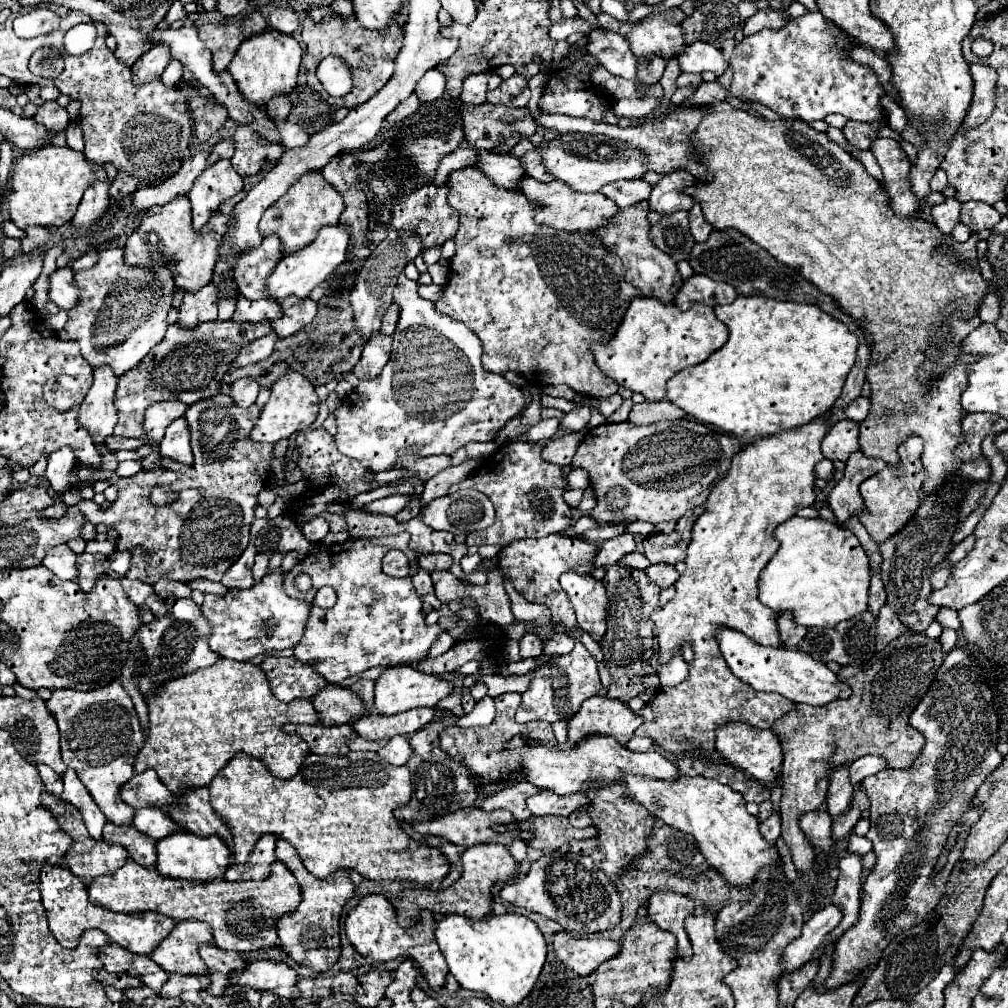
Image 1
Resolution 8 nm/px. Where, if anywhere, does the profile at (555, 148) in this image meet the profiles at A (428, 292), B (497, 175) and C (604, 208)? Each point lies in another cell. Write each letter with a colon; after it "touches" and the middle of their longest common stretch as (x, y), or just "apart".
A: apart
B: apart
C: touches (576, 190)

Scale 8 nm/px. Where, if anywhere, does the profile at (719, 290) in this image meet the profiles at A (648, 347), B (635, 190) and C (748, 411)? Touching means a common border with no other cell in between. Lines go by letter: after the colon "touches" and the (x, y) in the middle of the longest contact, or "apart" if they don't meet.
A: touches (691, 306)
B: apart
C: touches (727, 303)

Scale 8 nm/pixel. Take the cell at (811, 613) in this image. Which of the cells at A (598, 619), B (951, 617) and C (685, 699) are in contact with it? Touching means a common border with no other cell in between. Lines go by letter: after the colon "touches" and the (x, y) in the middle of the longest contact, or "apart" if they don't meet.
A: apart
B: apart
C: touches (767, 563)

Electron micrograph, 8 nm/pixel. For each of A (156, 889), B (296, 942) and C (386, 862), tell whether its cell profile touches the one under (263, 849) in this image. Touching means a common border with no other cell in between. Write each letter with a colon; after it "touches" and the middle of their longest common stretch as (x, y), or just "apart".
A: touches (251, 879)
B: touches (275, 849)
C: touches (254, 848)

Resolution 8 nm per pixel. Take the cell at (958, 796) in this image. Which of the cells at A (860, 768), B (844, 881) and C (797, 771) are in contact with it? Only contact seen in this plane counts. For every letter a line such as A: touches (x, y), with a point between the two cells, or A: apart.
A: touches (869, 775)
B: touches (856, 918)
C: touches (913, 727)

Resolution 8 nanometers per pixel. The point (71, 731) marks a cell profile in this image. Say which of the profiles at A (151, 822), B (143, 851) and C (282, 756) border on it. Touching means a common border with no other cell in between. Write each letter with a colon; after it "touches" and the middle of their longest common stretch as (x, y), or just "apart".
A: touches (133, 817)
B: touches (119, 825)
C: touches (138, 752)

